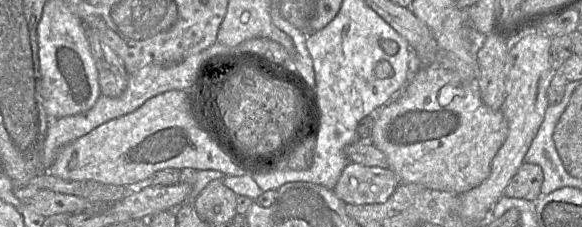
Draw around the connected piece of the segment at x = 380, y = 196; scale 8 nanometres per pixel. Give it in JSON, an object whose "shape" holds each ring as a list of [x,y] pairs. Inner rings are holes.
{"shape":[[[349,162],[333,191],[346,204],[380,204],[386,202],[399,185],[400,179],[390,168]]]}

